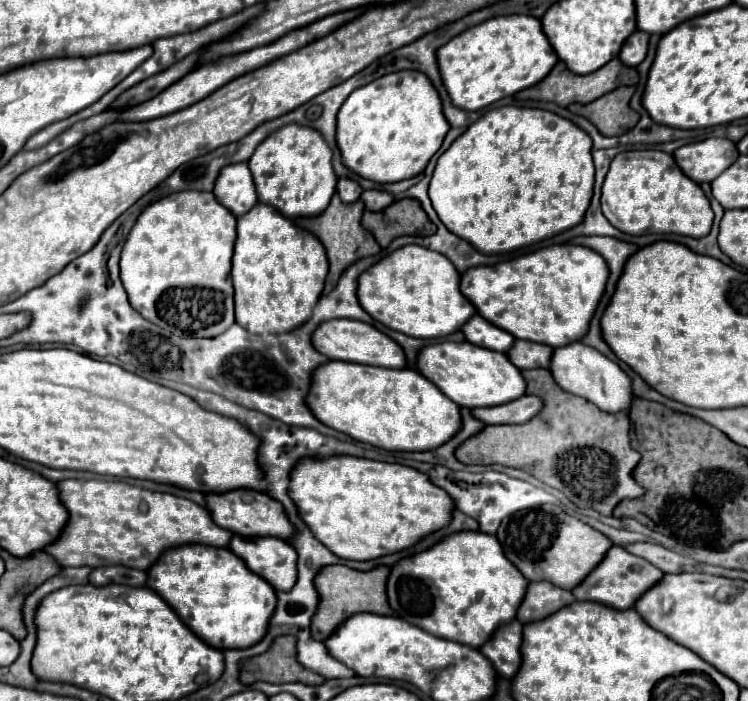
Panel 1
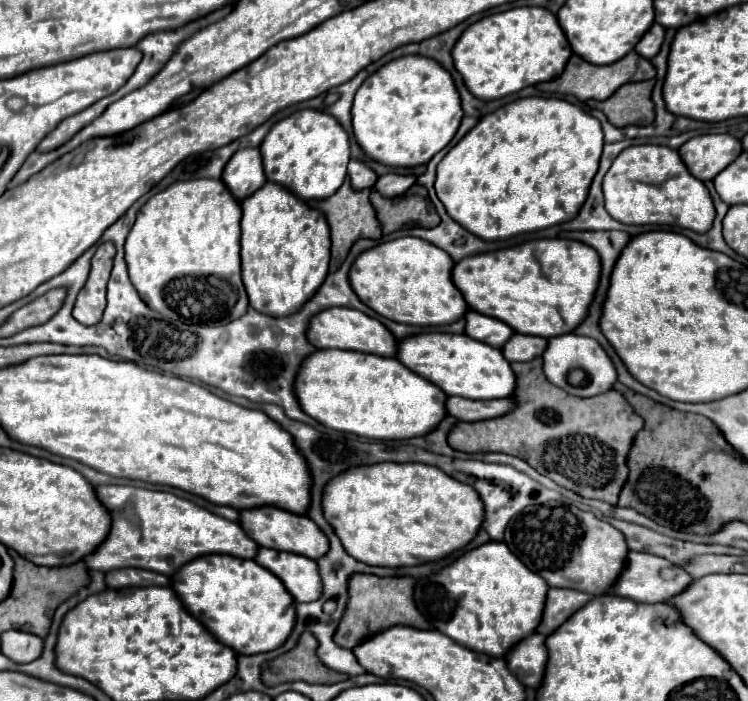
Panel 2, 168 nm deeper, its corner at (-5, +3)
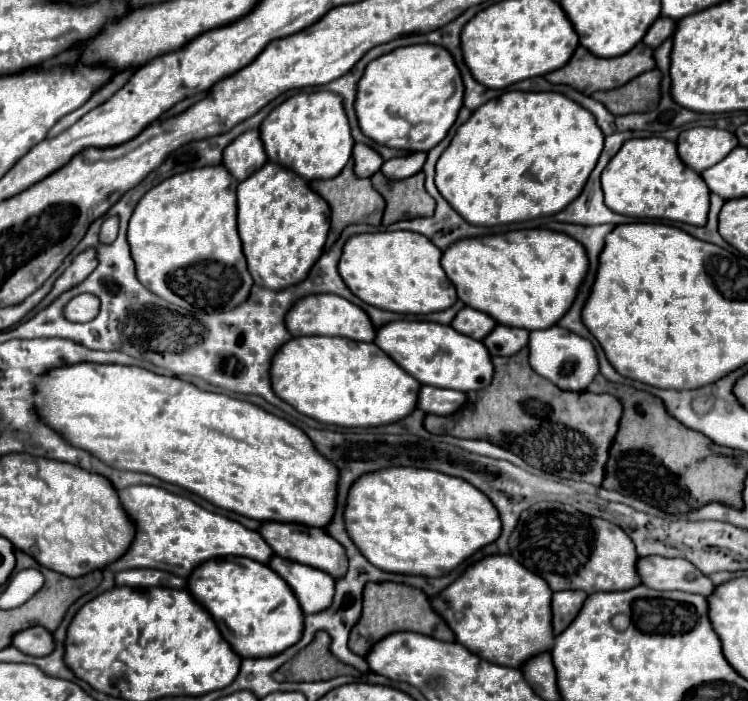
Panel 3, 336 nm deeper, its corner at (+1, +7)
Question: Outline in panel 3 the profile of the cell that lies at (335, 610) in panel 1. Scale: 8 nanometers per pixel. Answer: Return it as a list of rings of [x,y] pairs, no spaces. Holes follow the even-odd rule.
[[[392,581],[366,583],[364,591],[362,591],[362,615],[356,621],[356,625],[352,627],[350,639],[348,639],[350,651],[364,657],[376,641],[380,641],[382,637],[386,637],[388,633],[394,633],[394,631],[414,631],[414,633],[430,635],[440,641],[454,641],[454,633],[430,609],[428,597],[424,595],[422,589],[410,587],[406,583],[392,583]],[[368,623],[370,623],[370,631],[368,631]]]

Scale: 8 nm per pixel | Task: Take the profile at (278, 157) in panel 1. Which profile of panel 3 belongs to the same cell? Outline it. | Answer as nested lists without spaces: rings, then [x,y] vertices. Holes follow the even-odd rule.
[[[314,91],[314,93],[296,93],[290,99],[286,99],[282,105],[278,105],[260,125],[260,139],[264,143],[264,151],[268,155],[270,163],[276,163],[280,167],[286,167],[300,175],[306,181],[318,181],[318,179],[332,179],[336,177],[342,167],[348,163],[354,147],[354,139],[350,135],[350,125],[346,119],[346,113],[342,109],[342,97],[330,91]]]

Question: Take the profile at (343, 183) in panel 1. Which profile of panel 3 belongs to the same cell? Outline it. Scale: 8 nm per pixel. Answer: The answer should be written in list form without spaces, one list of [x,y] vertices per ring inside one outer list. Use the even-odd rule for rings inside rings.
[[[354,145],[354,173],[358,177],[372,177],[382,163],[382,157],[368,145]]]

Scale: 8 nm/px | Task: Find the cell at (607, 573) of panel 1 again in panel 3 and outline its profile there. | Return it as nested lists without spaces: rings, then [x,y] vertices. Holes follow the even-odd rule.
[[[658,555],[640,557],[636,561],[636,571],[640,583],[656,591],[684,591],[710,595],[716,587],[706,575],[698,573],[698,569],[694,569],[694,565],[690,565],[686,559],[666,559]]]

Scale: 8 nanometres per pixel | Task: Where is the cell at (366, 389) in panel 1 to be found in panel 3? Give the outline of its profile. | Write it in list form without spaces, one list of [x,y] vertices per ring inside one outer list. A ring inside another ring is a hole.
[[[294,337],[290,345],[282,345],[282,353],[274,359],[272,381],[274,393],[290,403],[298,413],[320,423],[338,427],[382,427],[408,417],[418,403],[420,383],[398,367],[376,343],[354,343],[342,337]]]

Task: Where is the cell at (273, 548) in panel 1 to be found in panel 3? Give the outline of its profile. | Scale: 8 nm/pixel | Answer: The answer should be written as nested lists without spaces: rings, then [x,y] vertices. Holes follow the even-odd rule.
[[[272,555],[268,565],[292,587],[304,613],[316,613],[318,609],[326,609],[326,605],[330,605],[334,579],[328,573],[278,555]]]

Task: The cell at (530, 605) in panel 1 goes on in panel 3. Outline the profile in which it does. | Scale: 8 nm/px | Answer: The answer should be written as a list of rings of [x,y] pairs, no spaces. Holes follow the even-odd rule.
[[[556,591],[552,595],[552,629],[554,633],[562,633],[572,619],[578,615],[582,603],[586,601],[588,593],[584,591]]]

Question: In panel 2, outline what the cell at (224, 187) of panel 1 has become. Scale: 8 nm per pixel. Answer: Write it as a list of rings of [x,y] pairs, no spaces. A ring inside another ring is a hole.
[[[244,147],[236,151],[228,165],[224,167],[222,181],[228,185],[228,189],[238,201],[244,201],[248,195],[260,189],[266,183],[260,149]]]

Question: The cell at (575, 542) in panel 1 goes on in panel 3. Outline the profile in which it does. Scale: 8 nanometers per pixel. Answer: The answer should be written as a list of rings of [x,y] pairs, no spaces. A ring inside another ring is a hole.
[[[542,501],[522,511],[508,547],[510,555],[528,571],[546,579],[552,591],[582,589],[590,595],[596,591],[626,591],[640,585],[634,569],[638,555],[630,537],[618,525],[580,513],[566,503]]]

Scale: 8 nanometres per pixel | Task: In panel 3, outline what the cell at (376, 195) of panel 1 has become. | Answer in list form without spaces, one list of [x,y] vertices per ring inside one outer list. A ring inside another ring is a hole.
[[[412,153],[408,157],[400,157],[400,159],[390,159],[382,165],[382,173],[384,177],[388,179],[406,179],[406,177],[412,177],[414,173],[418,173],[422,169],[426,161],[426,153]]]

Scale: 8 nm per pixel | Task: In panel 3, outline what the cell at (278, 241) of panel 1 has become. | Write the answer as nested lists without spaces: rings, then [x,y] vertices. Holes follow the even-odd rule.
[[[266,163],[258,173],[254,173],[252,177],[238,185],[238,235],[242,239],[248,271],[254,279],[254,285],[258,287],[280,291],[306,279],[306,273],[312,269],[312,265],[324,251],[328,229],[330,229],[328,203],[310,189],[308,181],[294,177],[290,169],[278,169],[276,165]]]

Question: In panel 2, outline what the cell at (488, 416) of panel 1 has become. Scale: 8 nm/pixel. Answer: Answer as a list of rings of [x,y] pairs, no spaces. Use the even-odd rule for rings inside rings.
[[[448,397],[446,409],[448,415],[456,417],[458,421],[482,421],[492,419],[508,413],[514,407],[512,399],[492,399],[492,401],[474,401],[464,397]]]

